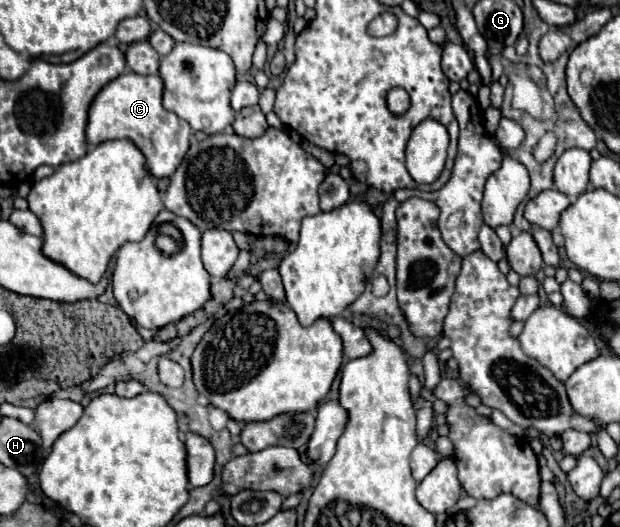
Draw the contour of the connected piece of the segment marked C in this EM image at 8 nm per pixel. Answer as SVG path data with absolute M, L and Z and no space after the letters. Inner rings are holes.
M126 72L106 84L90 106L90 120L86 128L88 142L100 144L106 140L130 138L146 156L148 170L154 178L172 176L188 152L192 130L186 120L162 106L162 90L164 82L158 74L140 76L136 72Z

